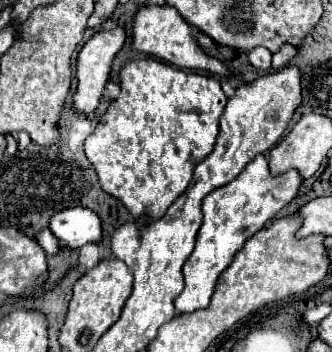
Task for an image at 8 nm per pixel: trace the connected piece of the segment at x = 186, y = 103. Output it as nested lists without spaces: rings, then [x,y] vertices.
[[[141,58],[123,64],[119,82],[121,94],[111,100],[97,128],[85,140],[85,154],[97,170],[103,190],[119,198],[133,218],[143,216],[143,212],[151,218],[159,218],[173,204],[173,200],[187,190],[193,178],[193,168],[213,150],[227,96],[223,94],[217,78],[197,74],[193,70],[179,70],[157,58]]]

